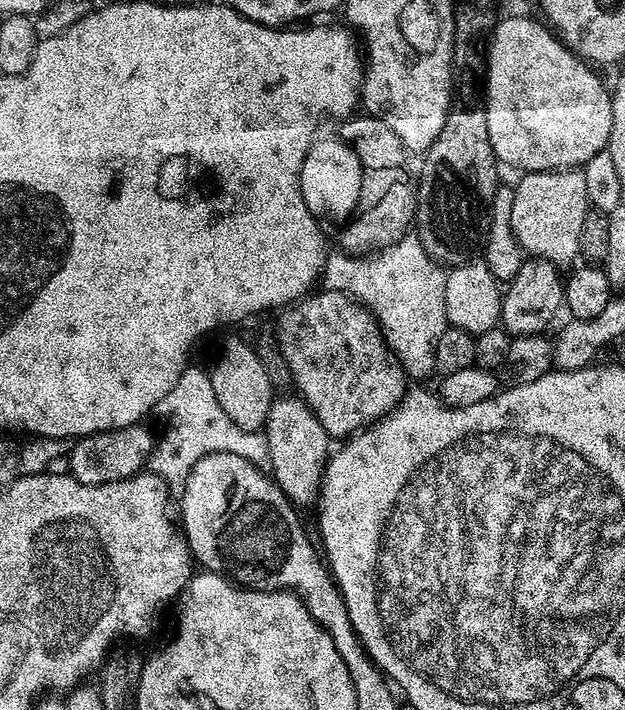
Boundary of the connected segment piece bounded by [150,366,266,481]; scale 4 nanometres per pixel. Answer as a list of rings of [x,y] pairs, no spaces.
[[[185,367],[180,380],[164,399],[163,411],[168,411],[168,429],[164,437],[155,441],[150,464],[159,475],[169,481],[180,480],[192,467],[217,452],[233,452],[235,456],[246,456],[253,462],[263,461],[266,456],[265,441],[256,432],[247,432],[237,426],[222,410],[212,389],[212,378],[200,368]]]

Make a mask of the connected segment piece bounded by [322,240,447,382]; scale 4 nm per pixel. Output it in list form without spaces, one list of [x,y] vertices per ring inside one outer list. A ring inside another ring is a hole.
[[[399,240],[377,252],[367,255],[339,254],[329,255],[324,261],[322,284],[325,289],[343,293],[353,301],[363,304],[371,312],[380,325],[385,343],[405,370],[407,377],[422,382],[430,374],[433,375],[435,346],[437,338],[445,323],[445,269],[430,259],[425,248],[418,240]]]

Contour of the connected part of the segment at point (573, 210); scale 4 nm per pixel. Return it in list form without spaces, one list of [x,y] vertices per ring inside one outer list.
[[[580,170],[524,172],[512,188],[510,226],[521,249],[529,257],[548,260],[555,266],[568,264],[580,256],[580,235],[590,205],[586,178]]]

